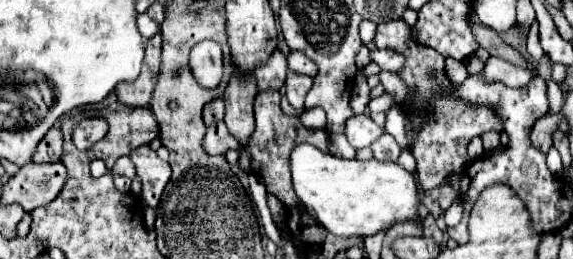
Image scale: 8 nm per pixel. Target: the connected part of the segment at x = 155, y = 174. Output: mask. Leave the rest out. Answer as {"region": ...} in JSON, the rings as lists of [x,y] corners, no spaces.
{"region":[[[149,145],[135,149],[129,157],[137,167],[137,175],[143,179],[141,197],[147,203],[147,207],[155,209],[159,203],[159,197],[171,177],[171,167],[167,163],[163,163]]]}

